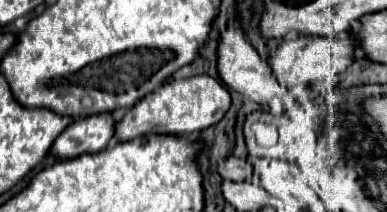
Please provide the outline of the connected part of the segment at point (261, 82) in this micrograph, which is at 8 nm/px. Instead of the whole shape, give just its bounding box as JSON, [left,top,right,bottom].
[217,20,285,104]

